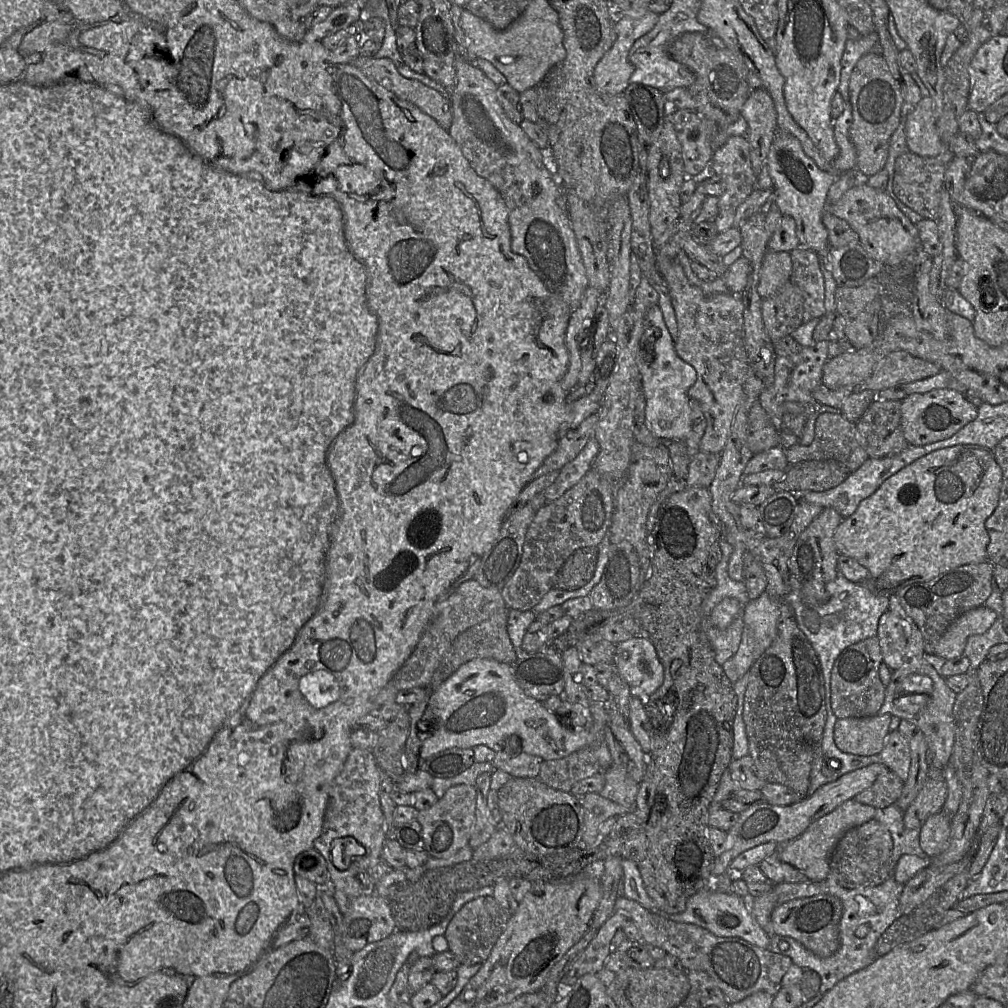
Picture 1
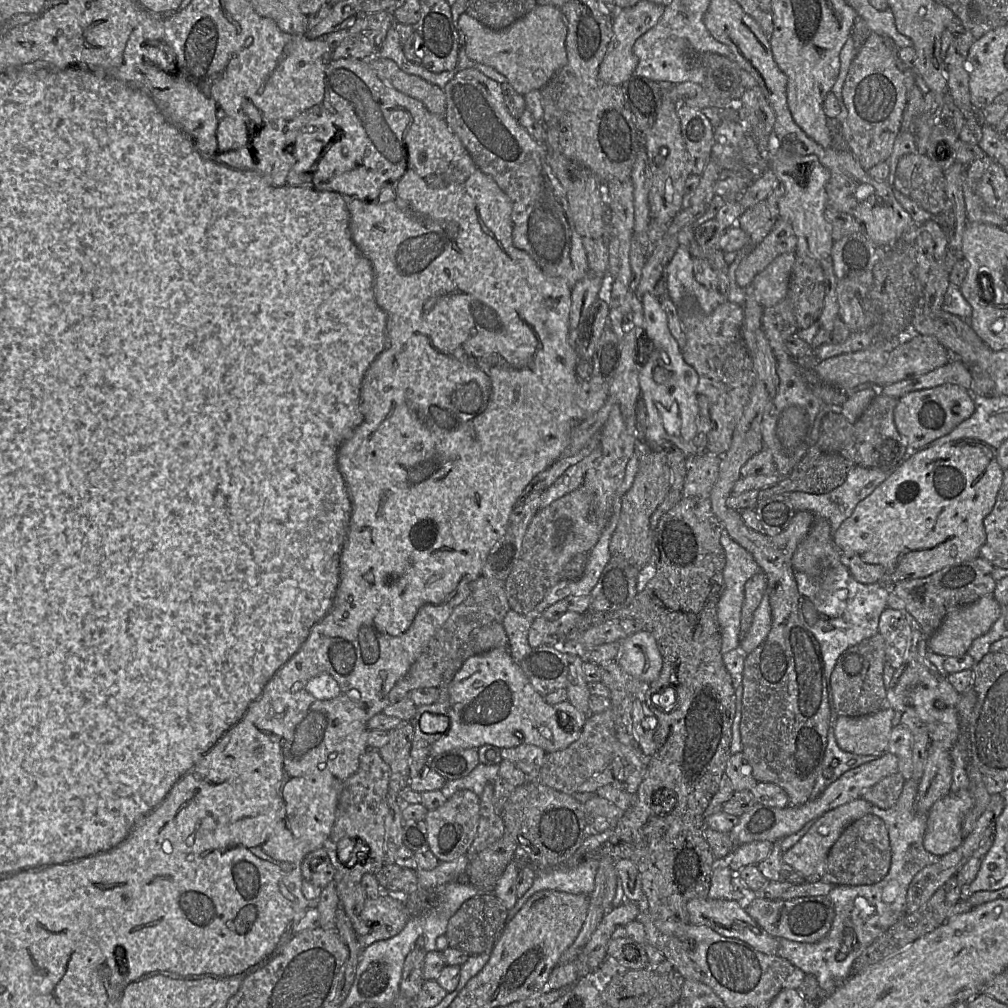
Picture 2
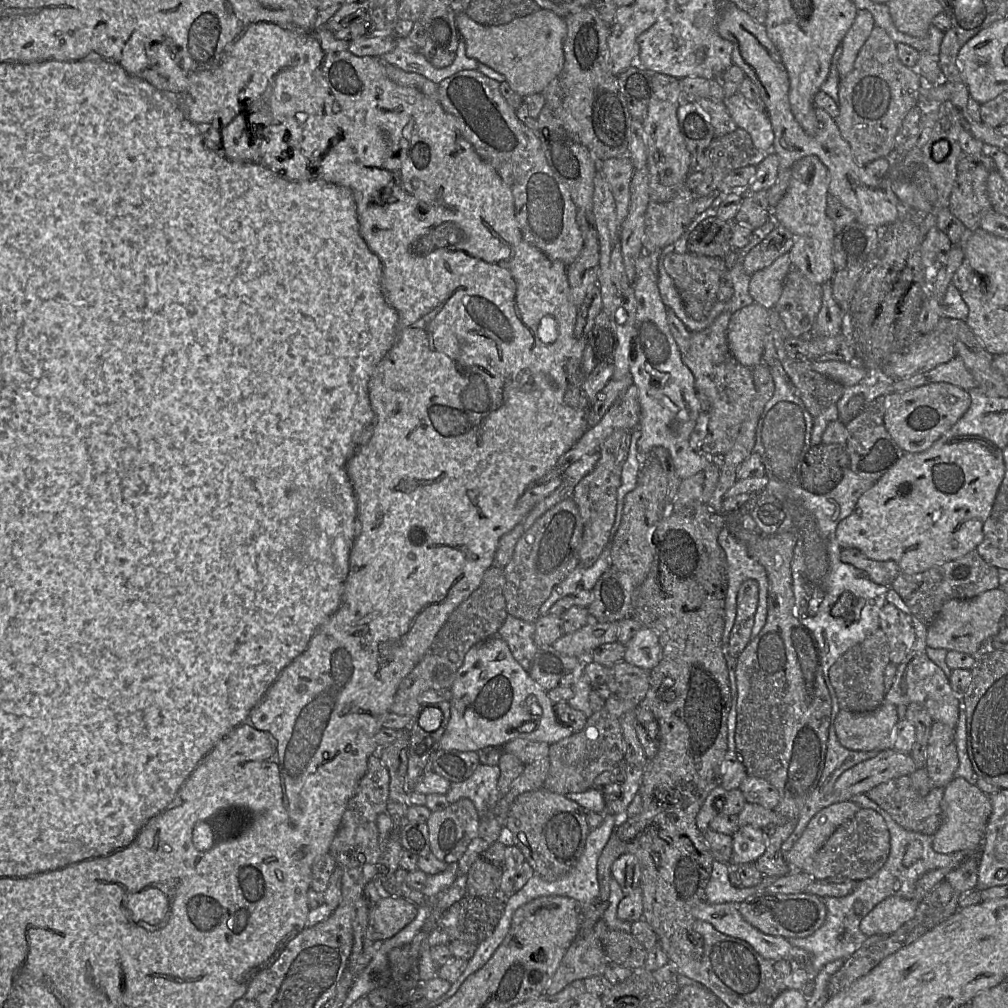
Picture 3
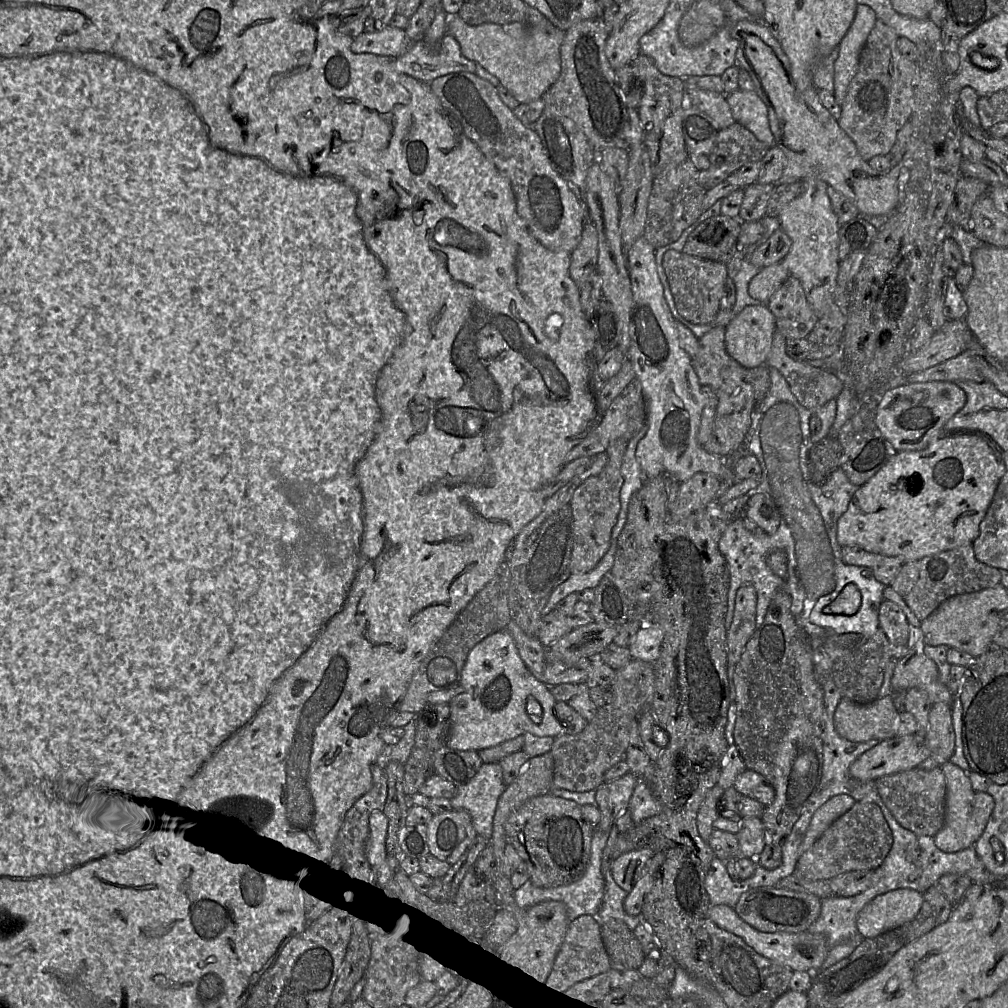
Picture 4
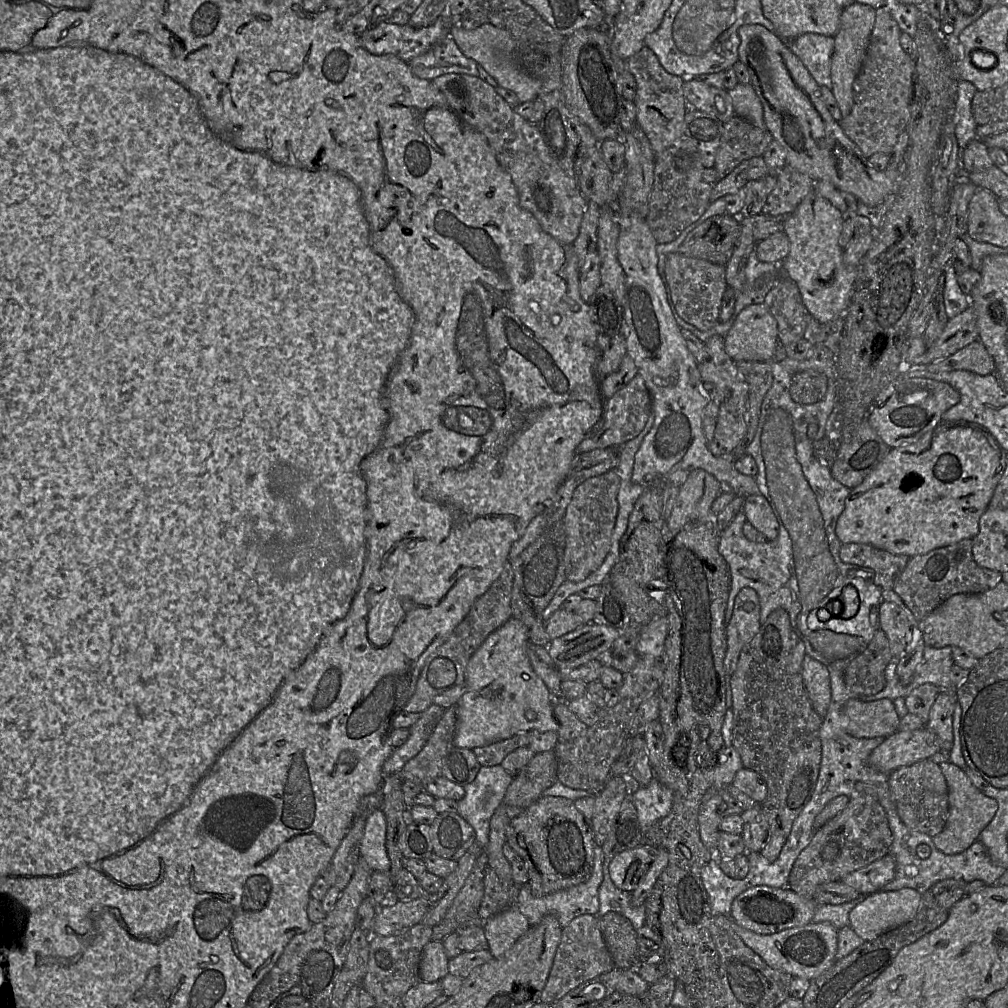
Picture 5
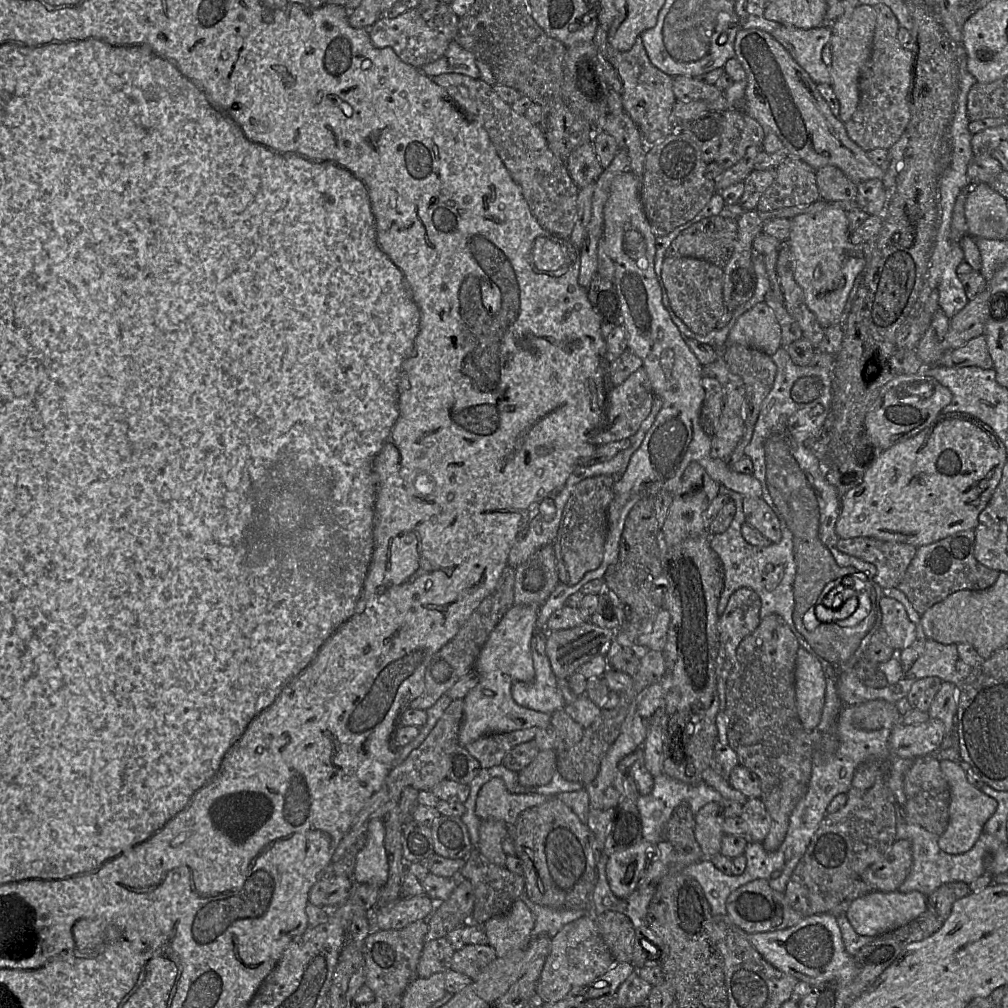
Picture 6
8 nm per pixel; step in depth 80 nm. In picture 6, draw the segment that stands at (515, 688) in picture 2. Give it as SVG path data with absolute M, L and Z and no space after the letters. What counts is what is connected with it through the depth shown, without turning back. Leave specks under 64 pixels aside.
M513 605L492 630L482 647L474 669L479 674L479 683L464 697L464 719L459 731L459 744L465 746L482 736L495 733L507 733L531 727L545 728L551 725L551 715L519 706L511 695L515 682L530 683L535 679L531 640L536 633L536 622L541 606Z

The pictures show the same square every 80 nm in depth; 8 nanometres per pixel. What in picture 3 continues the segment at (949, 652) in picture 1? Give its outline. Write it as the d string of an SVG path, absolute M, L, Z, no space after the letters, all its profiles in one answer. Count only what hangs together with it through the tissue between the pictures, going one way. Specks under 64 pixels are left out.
M1000 587L971 599L951 599L943 604L935 620L928 626L926 645L977 656L984 644L997 634L1006 615L1006 594Z

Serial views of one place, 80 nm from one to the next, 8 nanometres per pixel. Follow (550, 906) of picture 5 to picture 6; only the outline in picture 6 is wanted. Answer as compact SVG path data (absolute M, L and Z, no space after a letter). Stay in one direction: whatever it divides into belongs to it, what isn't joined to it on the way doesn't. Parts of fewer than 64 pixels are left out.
M525 895L521 897L521 900L534 916L535 924L531 932L532 938L542 935L553 937L564 925L569 922L572 922L585 914L592 914L592 899L591 906L588 911L551 909L533 903Z

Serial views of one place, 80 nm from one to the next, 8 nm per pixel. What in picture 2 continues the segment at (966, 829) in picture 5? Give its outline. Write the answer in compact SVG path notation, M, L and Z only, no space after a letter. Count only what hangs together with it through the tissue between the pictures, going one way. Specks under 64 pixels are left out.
M968 789L949 792L934 803L927 814L923 840L928 852L942 857L962 844L962 819L973 803Z

